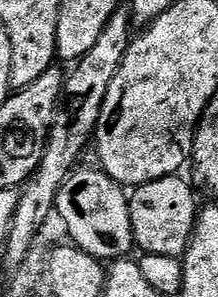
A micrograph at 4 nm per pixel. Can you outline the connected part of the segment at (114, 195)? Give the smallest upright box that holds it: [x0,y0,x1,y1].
[56,167,134,262]

